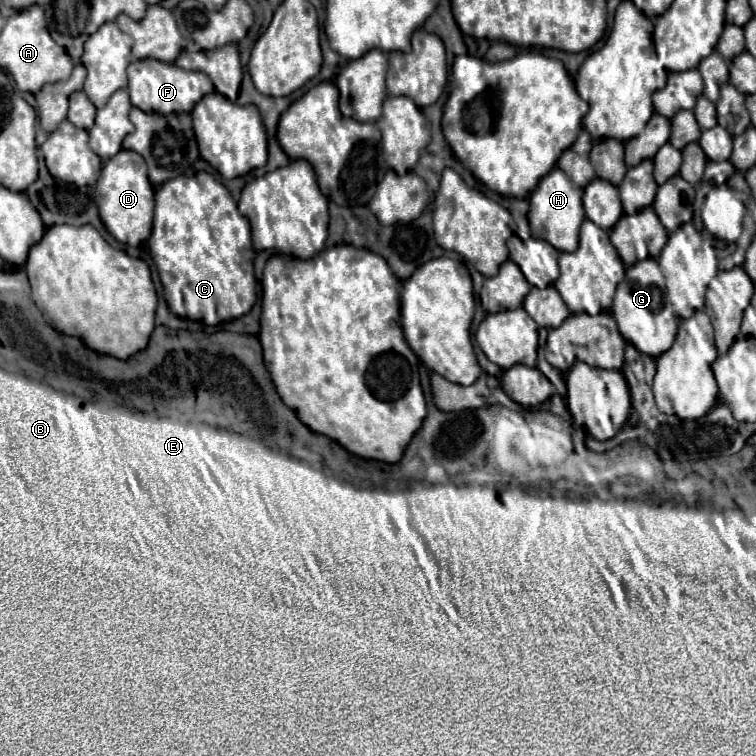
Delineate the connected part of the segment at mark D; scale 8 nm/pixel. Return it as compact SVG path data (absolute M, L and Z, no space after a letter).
M119 151L119 155L111 157L103 163L101 177L97 179L95 203L105 223L107 231L125 245L139 245L151 235L153 221L153 185L147 179L147 163L143 163L141 155L133 151Z

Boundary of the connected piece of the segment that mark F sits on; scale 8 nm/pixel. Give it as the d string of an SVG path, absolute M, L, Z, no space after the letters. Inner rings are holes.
M143 59L135 61L127 69L129 75L129 97L135 107L147 113L189 113L193 105L207 93L211 93L215 87L211 87L211 79L203 73L193 73L193 71L183 71L173 63L163 63L157 59Z

